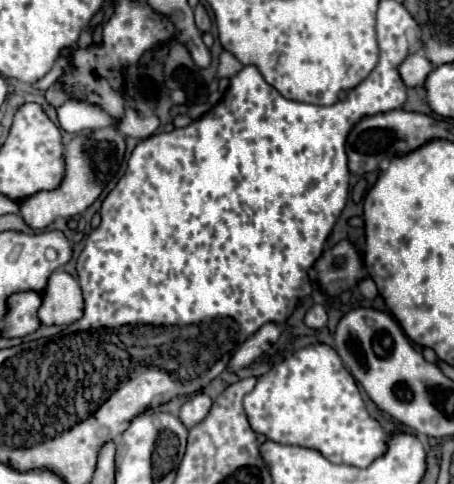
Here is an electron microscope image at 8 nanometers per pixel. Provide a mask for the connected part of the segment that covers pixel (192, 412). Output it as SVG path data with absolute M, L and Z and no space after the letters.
M196 394L180 408L180 420L186 428L192 428L194 424L202 422L212 406L212 400L206 394Z

